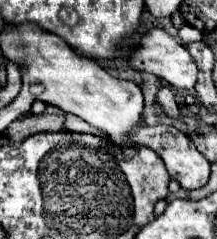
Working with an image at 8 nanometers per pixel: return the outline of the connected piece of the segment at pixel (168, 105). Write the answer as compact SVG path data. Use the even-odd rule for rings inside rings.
M160 87L160 91L156 93L156 103L162 107L162 111L172 117L172 119L178 119L180 117L180 107L176 103L176 97L172 93L170 87Z

